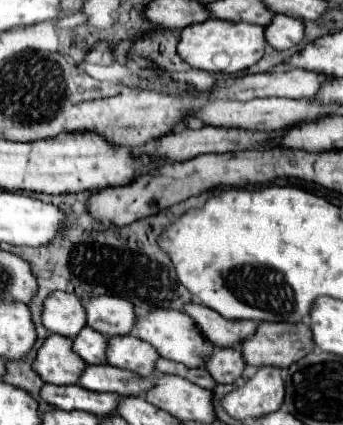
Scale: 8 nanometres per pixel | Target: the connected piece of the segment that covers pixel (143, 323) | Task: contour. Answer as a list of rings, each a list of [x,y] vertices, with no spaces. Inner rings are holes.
[[[153,309],[149,315],[139,315],[133,335],[151,343],[159,351],[161,357],[179,361],[187,367],[203,367],[205,359],[215,349],[215,345],[207,337],[201,335],[199,327],[195,325],[195,321],[189,315],[185,315],[183,311],[173,311],[173,309]]]

